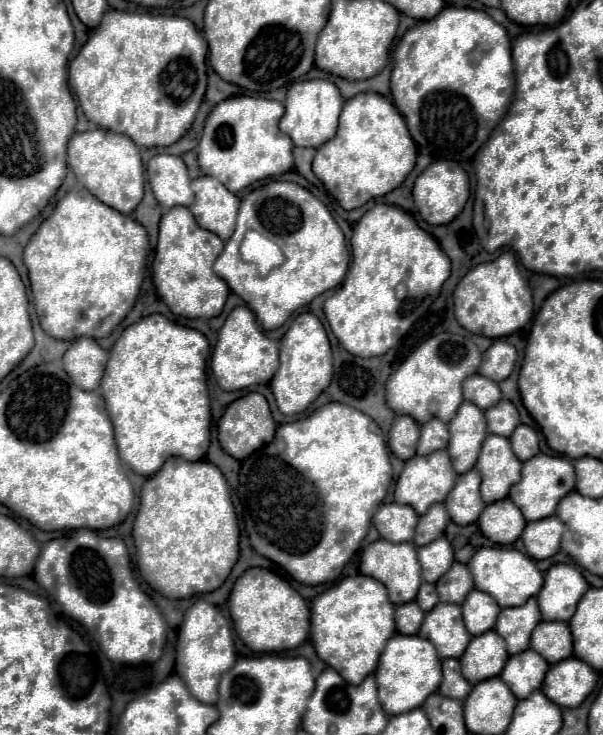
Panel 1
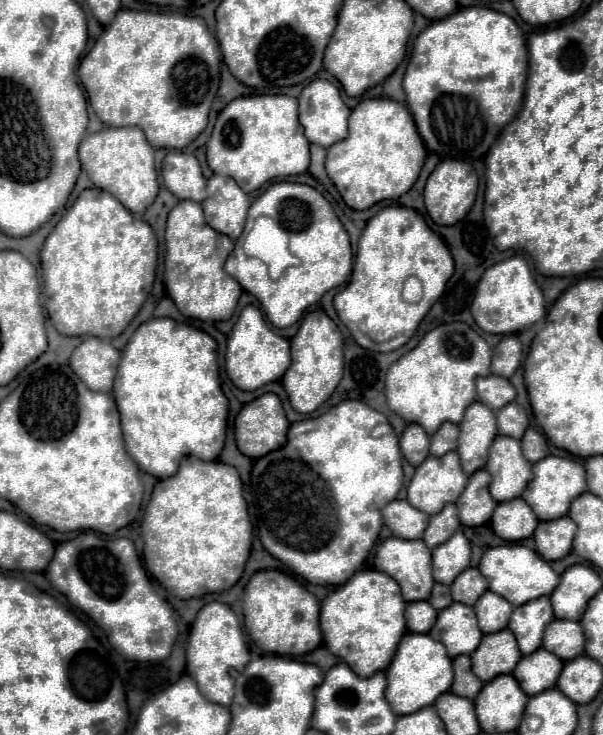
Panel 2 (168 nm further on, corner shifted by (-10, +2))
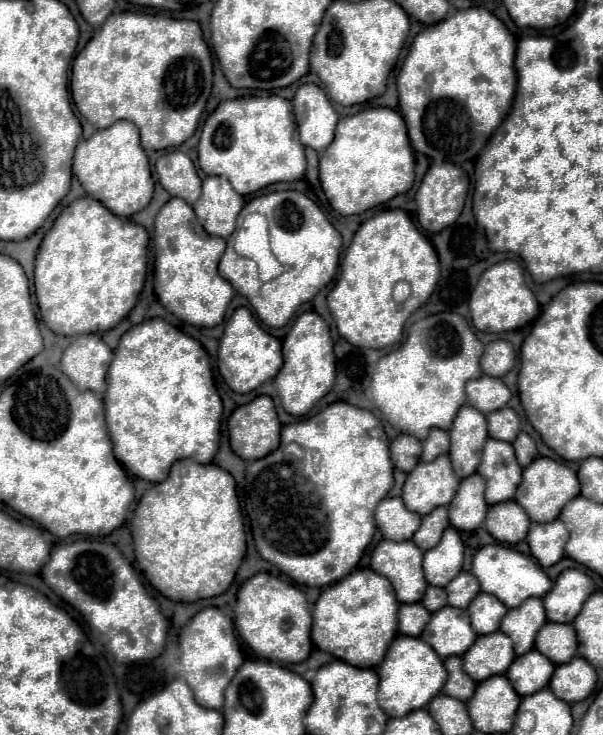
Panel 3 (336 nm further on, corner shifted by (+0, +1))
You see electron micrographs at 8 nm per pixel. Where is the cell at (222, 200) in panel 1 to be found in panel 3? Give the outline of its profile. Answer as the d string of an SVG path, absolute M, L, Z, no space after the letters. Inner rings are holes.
M206 176L202 196L194 204L194 212L210 236L228 238L236 228L236 218L244 206L244 198L230 186L226 178Z

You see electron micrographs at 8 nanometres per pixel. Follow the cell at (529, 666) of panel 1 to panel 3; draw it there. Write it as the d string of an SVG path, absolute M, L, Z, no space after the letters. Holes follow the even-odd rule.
M532 648L528 654L516 656L506 676L520 696L528 696L548 686L552 670L554 670L554 664L536 648Z

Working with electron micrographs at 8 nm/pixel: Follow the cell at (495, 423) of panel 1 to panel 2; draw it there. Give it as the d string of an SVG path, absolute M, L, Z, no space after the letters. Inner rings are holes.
M512 401L510 405L496 411L496 421L498 421L498 433L500 435L520 439L528 427L528 413L522 405Z

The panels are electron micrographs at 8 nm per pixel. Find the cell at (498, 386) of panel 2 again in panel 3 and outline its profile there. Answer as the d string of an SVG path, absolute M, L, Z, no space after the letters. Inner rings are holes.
M480 376L466 384L466 396L470 406L480 410L482 414L490 414L494 410L504 408L512 394L500 378Z

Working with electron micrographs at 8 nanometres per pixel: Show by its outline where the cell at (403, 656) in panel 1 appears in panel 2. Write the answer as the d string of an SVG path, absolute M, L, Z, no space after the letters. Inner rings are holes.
M406 633L396 649L394 661L386 669L386 699L396 715L416 713L422 707L432 705L452 685L452 659L440 641L434 641L426 633Z

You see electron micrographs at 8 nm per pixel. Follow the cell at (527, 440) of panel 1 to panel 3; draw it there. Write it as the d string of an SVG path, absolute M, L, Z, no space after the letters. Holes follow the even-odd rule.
M520 432L516 442L512 444L516 450L516 458L520 462L520 466L528 466L532 460L538 458L538 450L536 450L536 442L532 440L532 436L528 436L526 432Z

